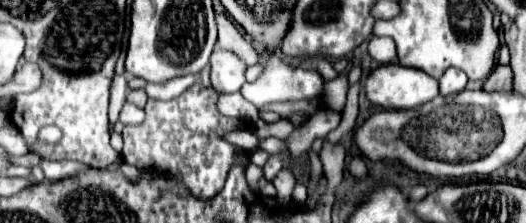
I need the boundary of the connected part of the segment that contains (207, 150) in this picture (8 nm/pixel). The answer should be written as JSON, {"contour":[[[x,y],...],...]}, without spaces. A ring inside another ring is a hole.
{"contour":[[[193,84],[179,98],[161,102],[147,100],[145,120],[139,126],[123,128],[123,160],[139,170],[153,170],[185,184],[199,200],[211,200],[223,190],[227,174],[233,166],[247,166],[249,154],[225,140],[225,134],[243,130],[241,118],[223,116],[217,110],[217,92],[203,84]]]}

